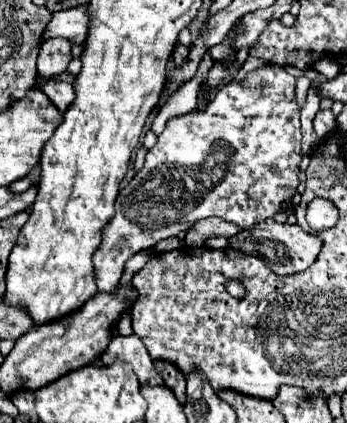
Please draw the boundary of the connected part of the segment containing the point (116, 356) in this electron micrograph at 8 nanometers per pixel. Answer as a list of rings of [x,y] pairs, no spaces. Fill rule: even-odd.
[[[135,334],[127,336],[127,338],[117,336],[109,342],[107,350],[101,356],[101,362],[105,366],[111,366],[111,362],[115,362],[115,360],[123,360],[123,362],[131,364],[141,386],[145,386],[145,384],[151,384],[151,386],[163,384],[163,378],[157,374],[157,370],[153,366],[153,360],[149,358],[143,342]]]

